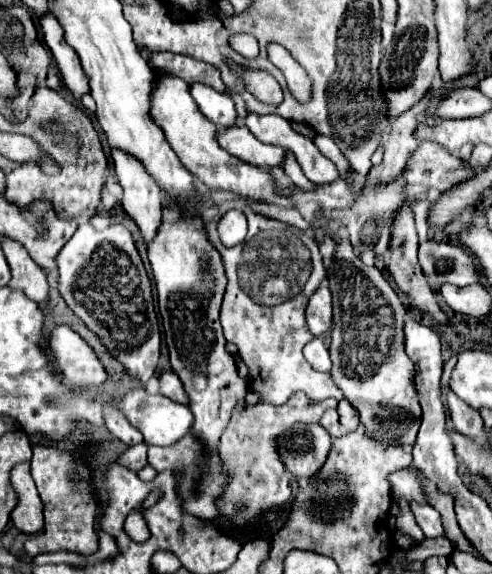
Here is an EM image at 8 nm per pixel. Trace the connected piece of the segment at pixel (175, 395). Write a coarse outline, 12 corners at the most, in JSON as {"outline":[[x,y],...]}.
{"outline":[[173,371],[159,375],[159,393],[177,403],[187,403],[187,395]]}

